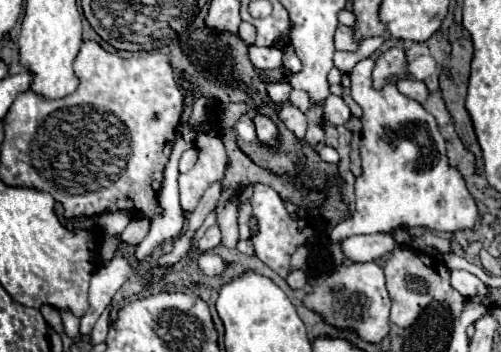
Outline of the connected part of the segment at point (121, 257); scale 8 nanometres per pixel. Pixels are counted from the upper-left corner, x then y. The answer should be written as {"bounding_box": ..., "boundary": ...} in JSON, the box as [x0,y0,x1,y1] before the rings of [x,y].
{"bounding_box":[80,253,134,335],"boundary":[[[118,253],[112,261],[102,263],[90,279],[88,303],[90,309],[80,319],[80,335],[90,335],[96,319],[110,305],[114,293],[134,275],[134,267],[124,253]]]}

